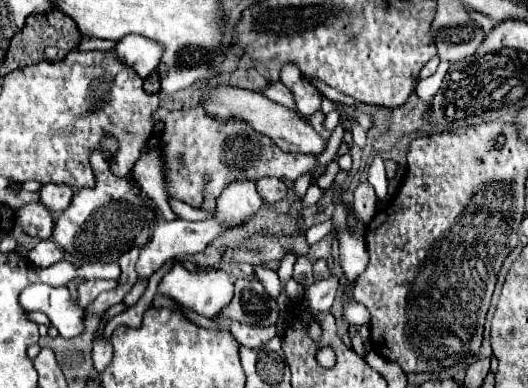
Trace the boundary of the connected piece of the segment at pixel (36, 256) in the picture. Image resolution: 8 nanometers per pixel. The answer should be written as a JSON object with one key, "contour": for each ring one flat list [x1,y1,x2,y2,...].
{"contour":[[41,240,27,256,29,260,39,266,39,268,47,268,59,260,63,260,63,248,59,248,53,240]]}

